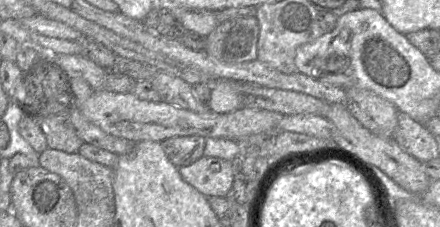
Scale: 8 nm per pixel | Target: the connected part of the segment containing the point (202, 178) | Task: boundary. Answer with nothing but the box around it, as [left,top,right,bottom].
[178,156,234,197]

